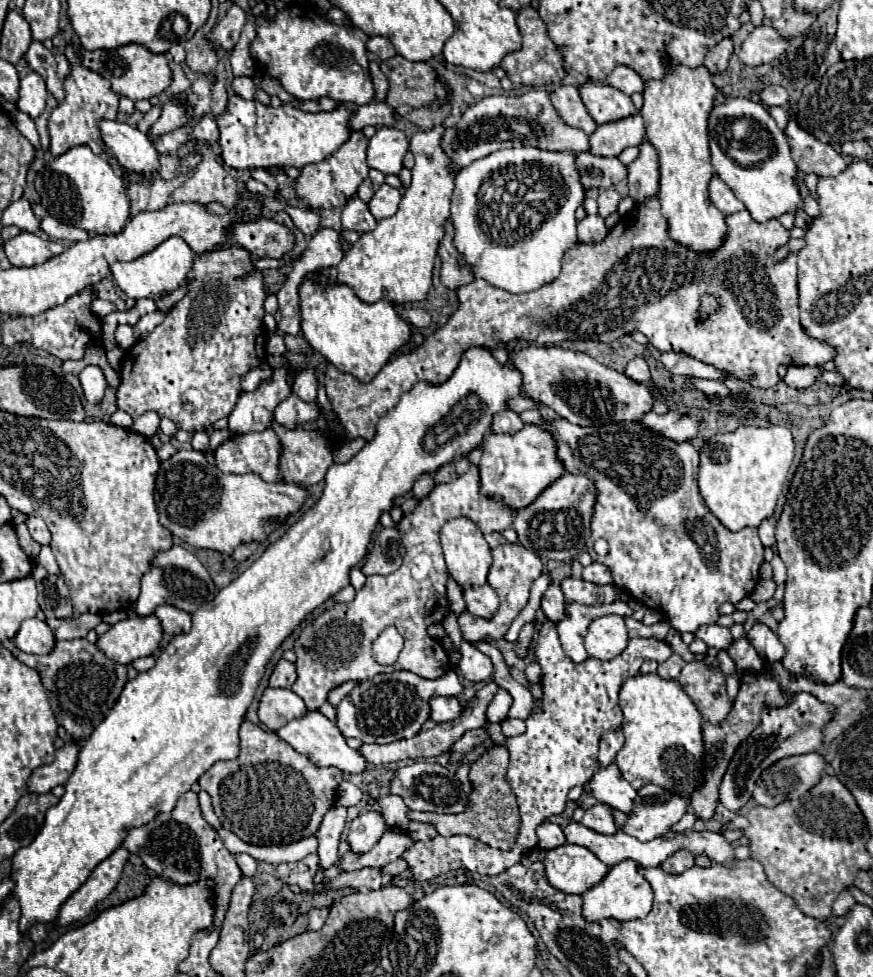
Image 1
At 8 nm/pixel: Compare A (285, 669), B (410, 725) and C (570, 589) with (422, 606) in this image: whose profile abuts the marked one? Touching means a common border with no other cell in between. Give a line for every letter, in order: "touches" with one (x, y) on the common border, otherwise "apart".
A: touches (296, 675)
B: touches (409, 671)
C: apart

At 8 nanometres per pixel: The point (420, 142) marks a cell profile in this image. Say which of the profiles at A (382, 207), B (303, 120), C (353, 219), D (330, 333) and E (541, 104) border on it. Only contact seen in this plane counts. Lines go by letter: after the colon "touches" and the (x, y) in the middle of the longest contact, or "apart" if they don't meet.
A: touches (397, 208)
B: apart
C: touches (371, 230)
D: touches (359, 297)
E: touches (445, 153)

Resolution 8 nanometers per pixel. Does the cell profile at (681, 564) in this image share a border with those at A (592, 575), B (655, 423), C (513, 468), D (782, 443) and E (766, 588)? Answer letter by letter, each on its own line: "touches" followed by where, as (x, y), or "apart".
A: touches (607, 569)
B: touches (661, 435)
C: touches (556, 446)
D: touches (709, 508)
E: touches (754, 587)

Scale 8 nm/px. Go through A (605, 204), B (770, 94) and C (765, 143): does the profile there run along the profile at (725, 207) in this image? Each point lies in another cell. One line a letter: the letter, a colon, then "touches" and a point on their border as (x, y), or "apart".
A: apart
B: apart
C: touches (731, 190)

